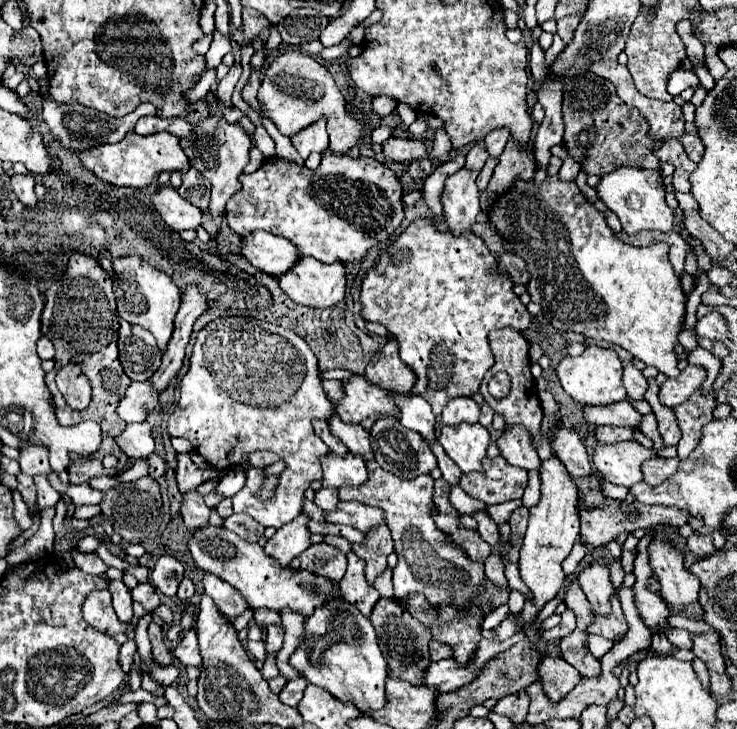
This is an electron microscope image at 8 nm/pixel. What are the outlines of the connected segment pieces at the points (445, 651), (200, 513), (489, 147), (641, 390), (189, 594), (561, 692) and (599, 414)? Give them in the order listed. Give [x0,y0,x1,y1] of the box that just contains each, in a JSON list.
[[429,640,453,662],[181,492,211,534],[485,130,509,158],[623,364,647,400],[177,578,195,602],[539,654,581,702],[585,400,641,430]]

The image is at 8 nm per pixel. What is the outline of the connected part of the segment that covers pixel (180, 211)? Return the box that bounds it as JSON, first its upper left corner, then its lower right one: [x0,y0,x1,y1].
[153,186,203,232]

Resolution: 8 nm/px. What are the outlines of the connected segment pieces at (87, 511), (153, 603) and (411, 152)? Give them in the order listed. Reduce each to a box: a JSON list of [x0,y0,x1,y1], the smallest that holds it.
[[74,505,101,520],[131,584,161,612],[383,138,427,162]]

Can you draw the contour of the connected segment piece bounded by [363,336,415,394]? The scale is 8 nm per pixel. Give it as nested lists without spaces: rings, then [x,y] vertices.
[[[391,336],[389,342],[379,350],[379,354],[373,356],[373,360],[367,364],[363,376],[373,386],[385,388],[395,394],[407,394],[415,384],[415,376],[401,362],[397,352],[399,352],[397,340],[393,340]]]

